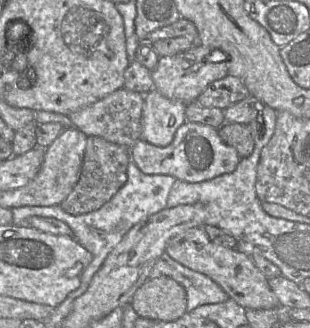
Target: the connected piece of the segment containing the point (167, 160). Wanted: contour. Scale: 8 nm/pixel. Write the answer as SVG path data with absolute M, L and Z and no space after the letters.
M188 121L177 129L173 141L168 146L155 146L141 138L130 147L130 157L144 174L170 175L176 180L189 183L202 182L231 173L241 159L233 147L222 141L218 129Z

